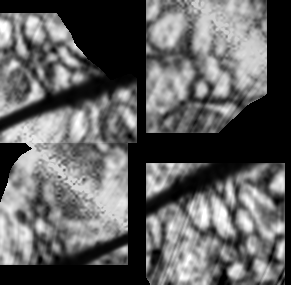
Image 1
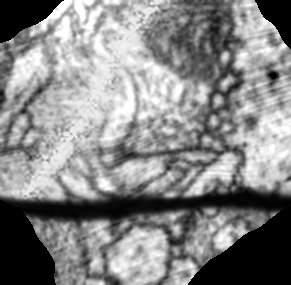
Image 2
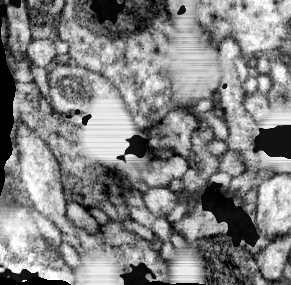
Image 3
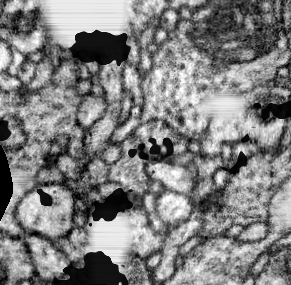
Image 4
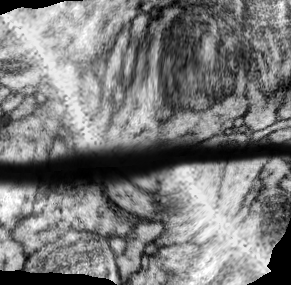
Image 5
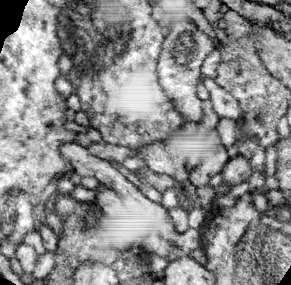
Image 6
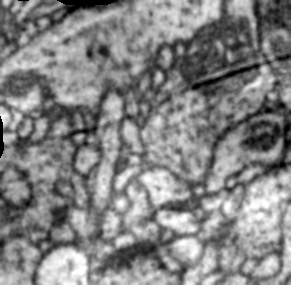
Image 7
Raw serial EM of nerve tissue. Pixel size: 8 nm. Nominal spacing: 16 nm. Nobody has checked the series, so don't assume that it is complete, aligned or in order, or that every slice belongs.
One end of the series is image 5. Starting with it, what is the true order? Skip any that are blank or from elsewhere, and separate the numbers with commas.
5, 1, 4, 7, 3, 6, 2

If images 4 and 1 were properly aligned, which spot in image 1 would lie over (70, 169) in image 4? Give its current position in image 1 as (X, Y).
(243, 271)

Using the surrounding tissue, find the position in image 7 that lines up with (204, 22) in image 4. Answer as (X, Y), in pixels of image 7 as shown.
(194, 57)

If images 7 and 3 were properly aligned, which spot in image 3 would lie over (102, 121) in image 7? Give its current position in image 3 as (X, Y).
(241, 64)

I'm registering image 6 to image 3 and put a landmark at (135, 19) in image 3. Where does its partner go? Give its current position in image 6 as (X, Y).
(98, 60)

